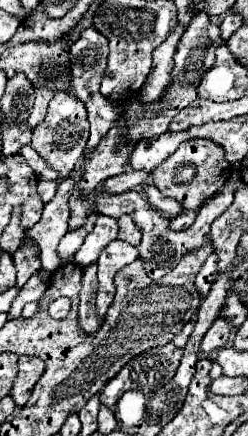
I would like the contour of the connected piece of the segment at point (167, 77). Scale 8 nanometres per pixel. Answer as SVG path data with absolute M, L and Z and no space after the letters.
M176 25L176 29L170 33L170 37L158 47L154 49L154 57L152 57L152 71L146 77L146 83L140 89L140 101L142 103L154 103L158 101L158 97L162 97L162 93L166 93L166 89L172 85L172 69L174 69L174 53L178 47L178 41L184 33L184 25Z

